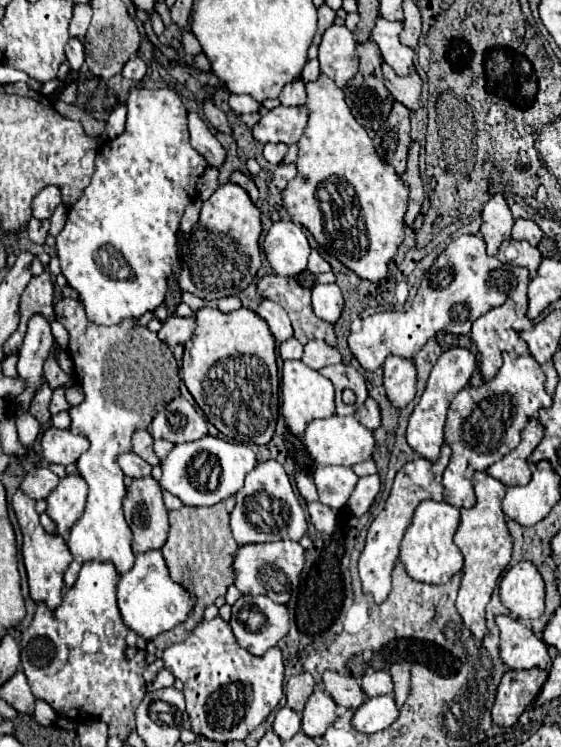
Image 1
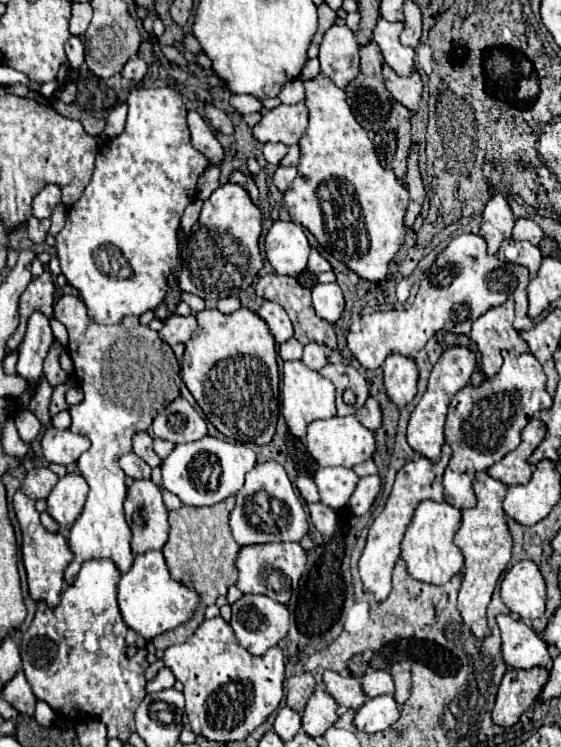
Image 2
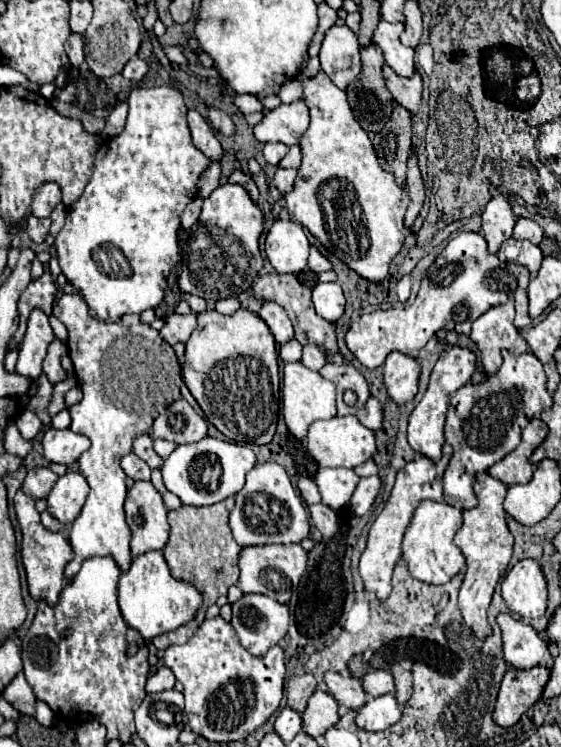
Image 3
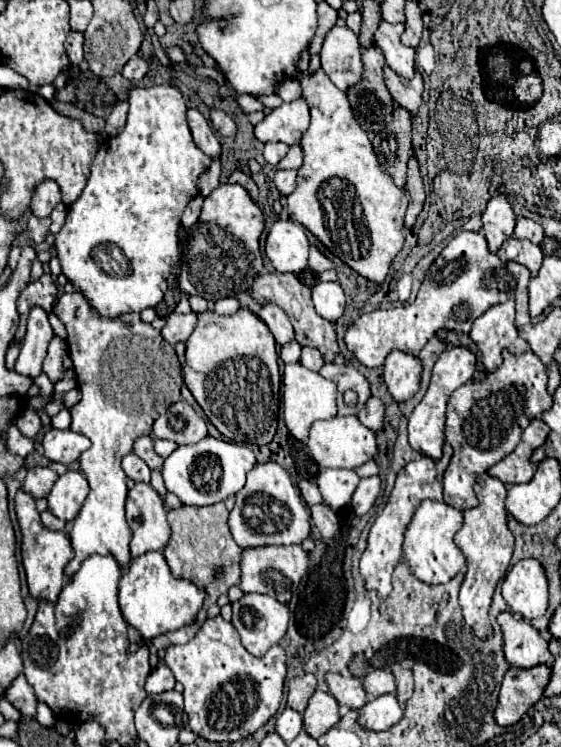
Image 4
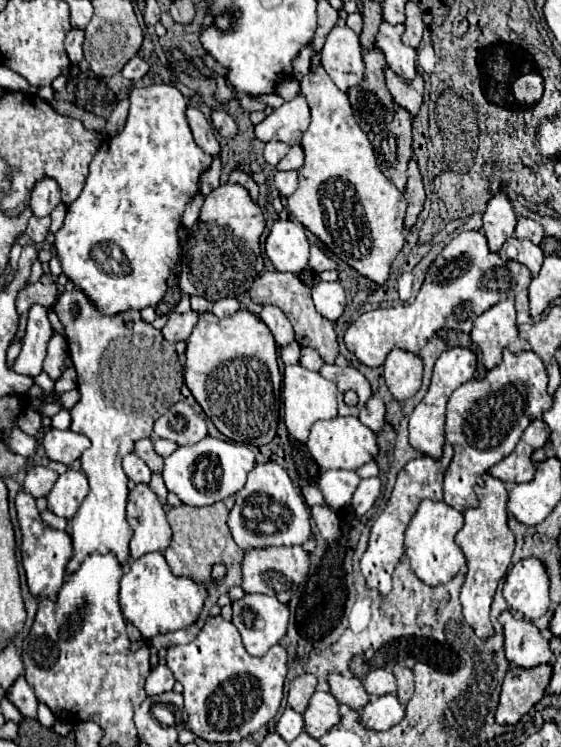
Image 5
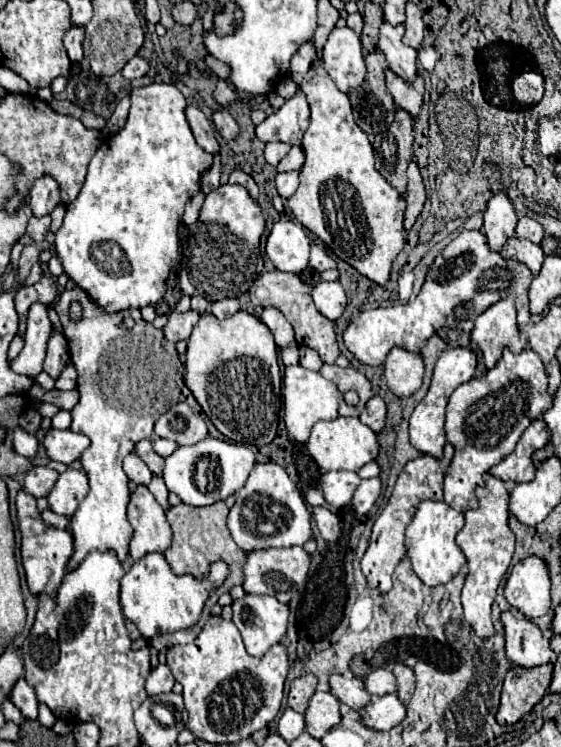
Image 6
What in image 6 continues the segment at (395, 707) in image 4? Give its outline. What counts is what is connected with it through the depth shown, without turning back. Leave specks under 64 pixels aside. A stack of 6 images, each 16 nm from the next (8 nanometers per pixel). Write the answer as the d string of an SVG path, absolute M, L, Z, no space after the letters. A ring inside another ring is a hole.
M396 694L378 696L376 700L372 698L372 702L364 708L362 722L372 730L388 730L404 720L404 712L406 706L398 700Z

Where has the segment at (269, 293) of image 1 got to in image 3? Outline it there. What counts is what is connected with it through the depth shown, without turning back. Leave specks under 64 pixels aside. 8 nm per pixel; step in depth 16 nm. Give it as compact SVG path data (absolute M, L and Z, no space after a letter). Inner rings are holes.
M264 274L264 276L260 276L260 278L256 278L258 282L254 282L252 284L252 288L254 288L254 296L258 298L258 300L272 300L272 302L276 302L276 304L280 304L284 310L286 310L286 314L288 314L288 318L292 320L292 326L294 326L294 336L296 336L296 340L302 344L302 346L306 346L306 344L318 344L318 346L322 346L322 348L326 348L326 350L330 350L330 352L336 352L338 350L338 346L336 346L336 332L334 332L334 324L330 324L328 320L324 320L324 318L320 318L316 312L314 312L314 306L312 306L312 300L310 300L310 288L306 288L306 286L302 286L298 280L296 280L296 276L292 276L292 274Z

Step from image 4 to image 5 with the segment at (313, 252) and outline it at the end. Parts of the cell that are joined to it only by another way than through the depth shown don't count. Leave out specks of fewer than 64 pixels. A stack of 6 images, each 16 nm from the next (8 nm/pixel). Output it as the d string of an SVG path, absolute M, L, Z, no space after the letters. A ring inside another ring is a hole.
M310 246L310 264L308 264L314 272L324 272L324 270L332 270L336 268L336 264L318 248L318 246Z

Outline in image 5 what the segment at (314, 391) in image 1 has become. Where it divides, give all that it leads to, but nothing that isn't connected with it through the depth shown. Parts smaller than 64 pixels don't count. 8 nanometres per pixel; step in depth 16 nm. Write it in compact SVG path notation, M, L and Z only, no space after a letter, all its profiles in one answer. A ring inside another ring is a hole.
M292 364L284 368L282 376L282 396L284 407L284 422L290 436L298 442L308 440L308 432L316 420L336 418L336 384L322 378L318 372L312 372L300 364Z

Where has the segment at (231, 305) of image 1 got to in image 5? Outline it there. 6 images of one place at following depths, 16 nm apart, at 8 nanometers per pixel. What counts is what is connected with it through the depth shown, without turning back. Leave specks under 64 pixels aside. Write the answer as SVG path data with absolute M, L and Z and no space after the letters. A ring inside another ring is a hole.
M224 298L224 300L214 302L212 312L214 312L216 316L224 318L224 316L232 316L234 312L238 312L238 308L240 308L240 304L238 304L238 300L236 300L236 298Z

